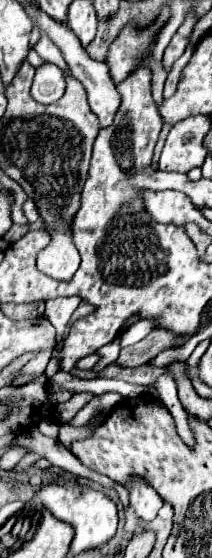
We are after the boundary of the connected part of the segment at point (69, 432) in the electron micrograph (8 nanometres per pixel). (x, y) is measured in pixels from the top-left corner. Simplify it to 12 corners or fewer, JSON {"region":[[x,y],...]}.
{"region":[[62,424],[58,440],[70,450],[74,440],[86,438],[94,428]]}

